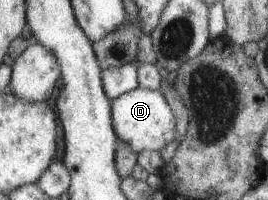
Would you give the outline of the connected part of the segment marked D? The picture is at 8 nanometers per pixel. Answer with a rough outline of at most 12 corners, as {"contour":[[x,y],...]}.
{"contour":[[159,89],[113,100],[117,134],[137,153],[163,152],[179,119]]}

